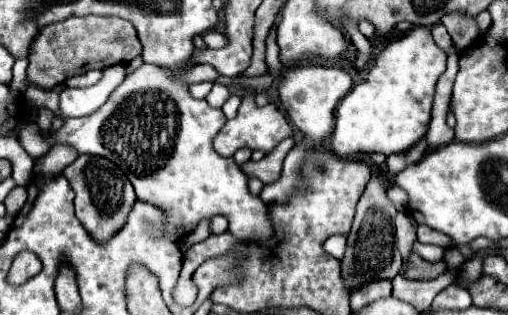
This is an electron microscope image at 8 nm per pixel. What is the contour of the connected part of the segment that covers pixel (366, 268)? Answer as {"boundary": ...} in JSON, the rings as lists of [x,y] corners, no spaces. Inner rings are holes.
{"boundary":[[[373,178],[357,204],[357,214],[347,234],[347,250],[341,258],[341,276],[349,294],[373,280],[393,280],[401,272],[403,260],[399,250],[395,250],[395,216],[397,210],[385,194],[385,184]]]}

